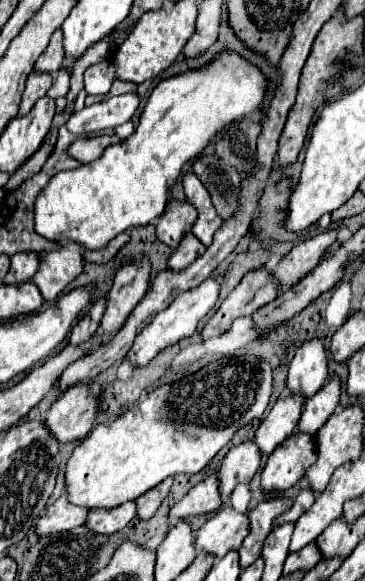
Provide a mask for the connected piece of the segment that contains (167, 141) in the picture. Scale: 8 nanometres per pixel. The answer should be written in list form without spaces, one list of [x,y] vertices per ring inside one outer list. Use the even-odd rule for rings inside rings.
[[[223,53],[217,61],[201,71],[189,71],[177,77],[163,79],[151,93],[135,133],[121,145],[111,145],[103,157],[93,163],[85,163],[71,171],[57,173],[47,189],[43,187],[35,199],[35,233],[49,241],[75,241],[85,249],[103,249],[115,235],[129,227],[147,225],[151,219],[161,215],[167,205],[169,183],[173,183],[185,163],[195,159],[209,139],[219,133],[227,123],[245,117],[259,109],[265,97],[267,81],[261,71],[235,53]]]

